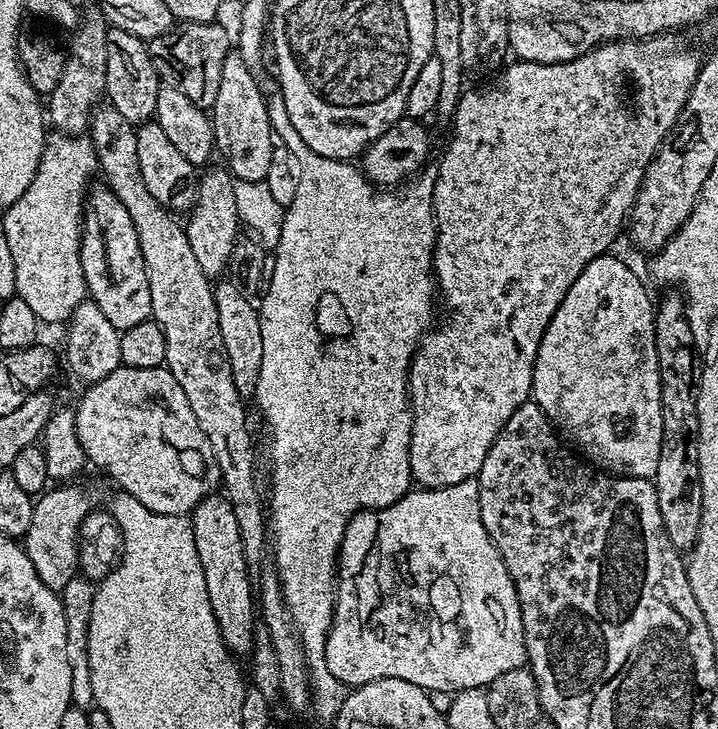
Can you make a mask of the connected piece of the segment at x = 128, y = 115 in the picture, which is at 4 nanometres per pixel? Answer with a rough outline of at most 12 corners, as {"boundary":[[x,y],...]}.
{"boundary":[[109,27],[106,100],[151,121],[162,77],[145,41]]}

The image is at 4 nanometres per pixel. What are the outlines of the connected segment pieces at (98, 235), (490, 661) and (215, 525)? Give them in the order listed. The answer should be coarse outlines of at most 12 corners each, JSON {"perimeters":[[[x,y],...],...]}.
{"perimeters":[[[93,187],[80,236],[87,295],[125,330],[149,320],[138,230]],[[479,479],[361,510],[326,664],[487,689],[525,667]],[[227,498],[192,509],[206,594],[233,656],[258,627],[254,578]]]}

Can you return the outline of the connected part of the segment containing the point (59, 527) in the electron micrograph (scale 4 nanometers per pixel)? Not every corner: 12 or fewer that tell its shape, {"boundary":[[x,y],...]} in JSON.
{"boundary":[[49,487],[35,501],[22,547],[57,594],[78,576],[80,488]]}

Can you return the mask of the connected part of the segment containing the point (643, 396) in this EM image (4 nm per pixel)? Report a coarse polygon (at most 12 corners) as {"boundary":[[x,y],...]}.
{"boundary":[[594,258],[538,346],[531,399],[593,465],[652,478],[654,300]]}

